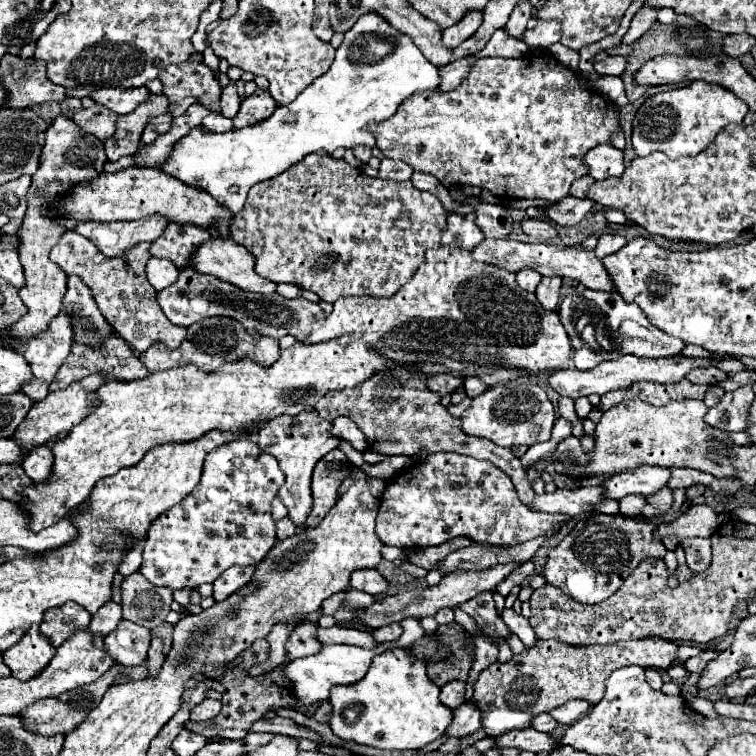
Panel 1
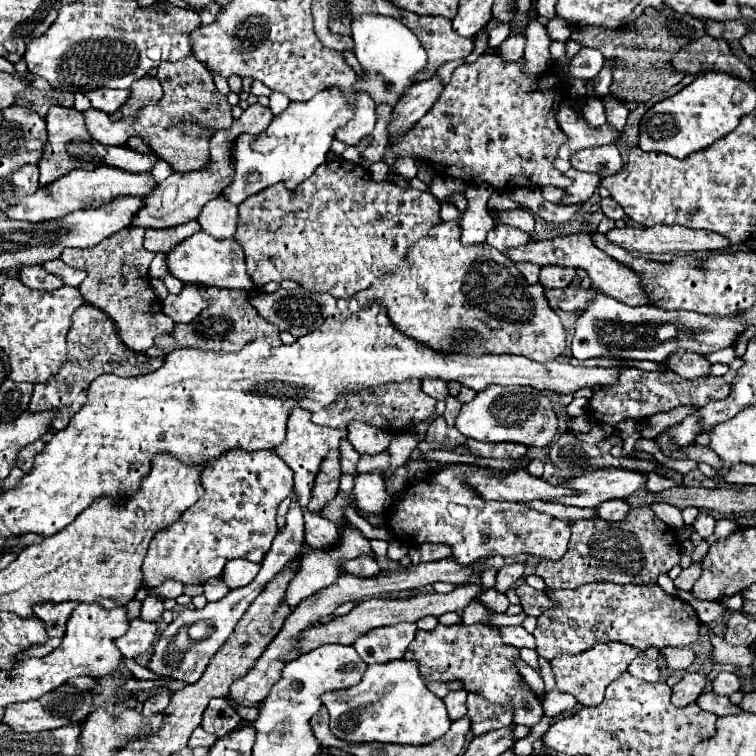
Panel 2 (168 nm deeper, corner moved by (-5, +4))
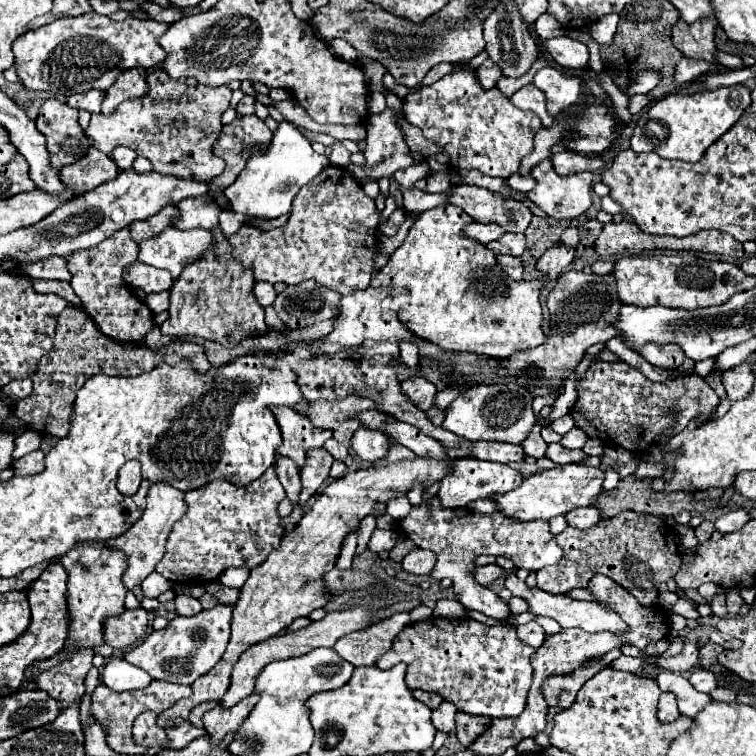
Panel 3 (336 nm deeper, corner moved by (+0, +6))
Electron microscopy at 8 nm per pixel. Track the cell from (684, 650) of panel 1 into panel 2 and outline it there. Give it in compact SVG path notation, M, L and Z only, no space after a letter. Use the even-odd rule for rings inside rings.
M668 648L668 650L662 650L662 656L666 658L666 664L670 670L684 670L692 664L692 658L694 654L688 650L688 648Z

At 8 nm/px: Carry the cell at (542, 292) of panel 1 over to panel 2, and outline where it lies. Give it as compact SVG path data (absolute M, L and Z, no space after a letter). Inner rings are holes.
M544 266L540 270L540 284L544 288L566 288L576 276L574 268L560 268L560 266Z

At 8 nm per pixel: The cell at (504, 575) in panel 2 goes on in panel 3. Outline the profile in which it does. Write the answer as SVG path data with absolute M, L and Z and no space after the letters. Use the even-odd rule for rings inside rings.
M489 564L489 566L481 566L475 570L475 580L481 586L491 586L501 576L503 576L503 568L499 564Z

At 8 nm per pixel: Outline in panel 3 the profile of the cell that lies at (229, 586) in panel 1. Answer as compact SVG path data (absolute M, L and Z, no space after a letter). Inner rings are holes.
M229 568L227 572L223 572L223 576L219 576L219 582L231 588L241 588L249 578L249 568Z

